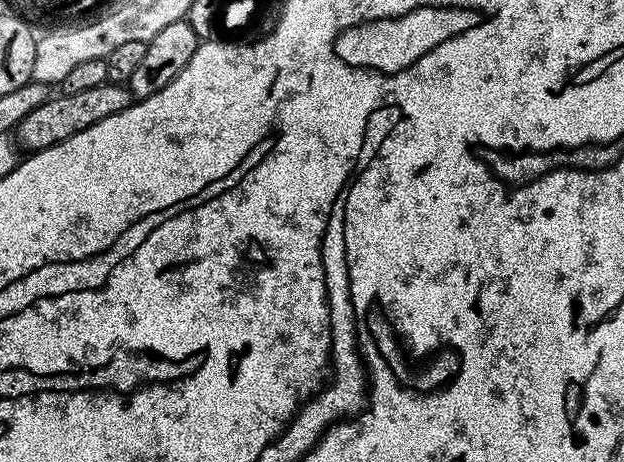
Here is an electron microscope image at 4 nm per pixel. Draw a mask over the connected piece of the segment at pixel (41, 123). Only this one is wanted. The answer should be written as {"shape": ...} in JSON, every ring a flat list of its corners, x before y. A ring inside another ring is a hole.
{"shape":[[107,82,101,87,84,90,80,94,60,94,59,97,49,97,41,107,31,111,25,119,21,119,17,130,17,141,24,150,38,151,48,149,65,139,73,139,81,131,93,127,93,123,108,118,109,115,120,113,133,103,130,90,124,85,112,85]]}

